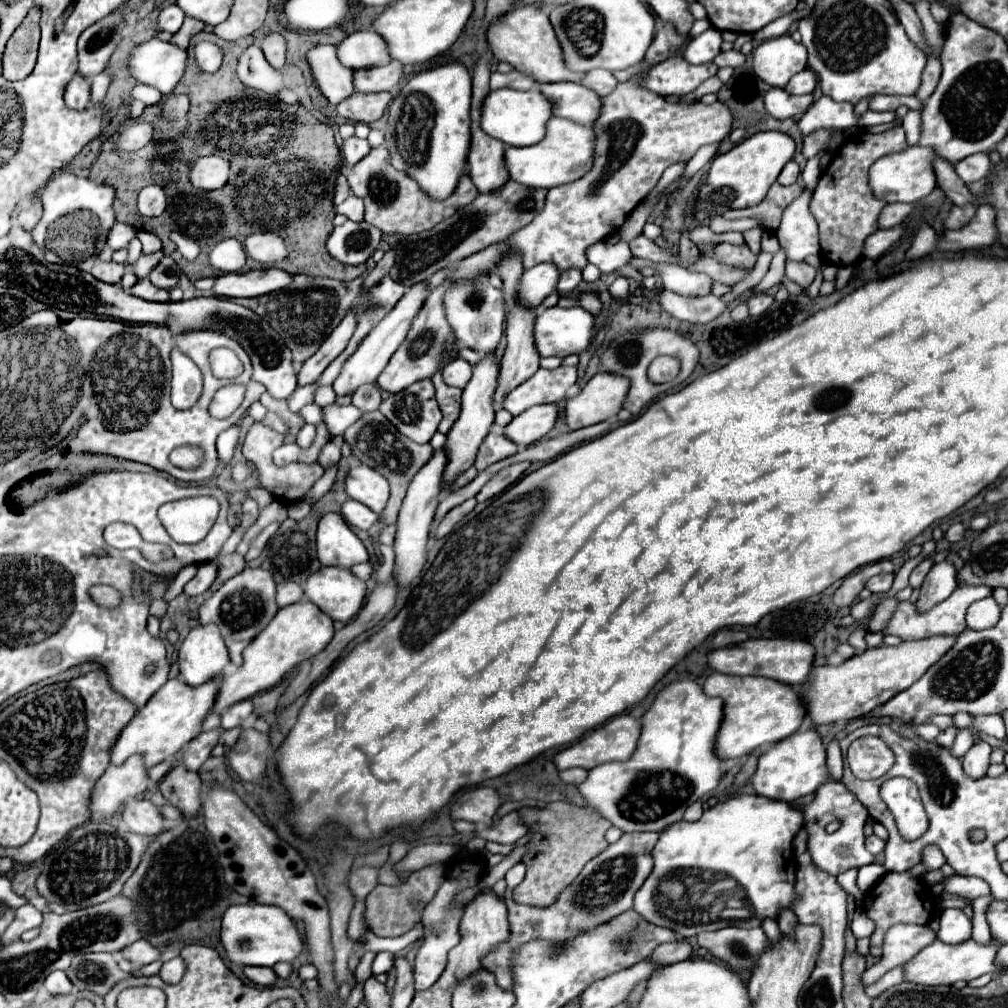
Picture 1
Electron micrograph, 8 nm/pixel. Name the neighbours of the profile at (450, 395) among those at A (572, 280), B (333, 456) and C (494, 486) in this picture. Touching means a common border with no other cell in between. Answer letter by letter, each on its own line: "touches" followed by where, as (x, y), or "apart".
A: apart
B: apart
C: apart

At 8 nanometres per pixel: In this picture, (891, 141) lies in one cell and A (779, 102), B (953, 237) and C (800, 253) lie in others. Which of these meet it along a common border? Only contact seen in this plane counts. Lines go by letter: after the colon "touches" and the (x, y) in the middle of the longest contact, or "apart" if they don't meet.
A: apart
B: apart
C: touches (816, 223)

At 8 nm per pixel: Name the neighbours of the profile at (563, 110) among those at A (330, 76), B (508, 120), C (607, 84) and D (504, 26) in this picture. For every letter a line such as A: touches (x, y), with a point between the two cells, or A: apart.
A: apart
B: touches (547, 98)
C: touches (590, 89)
D: touches (559, 81)

